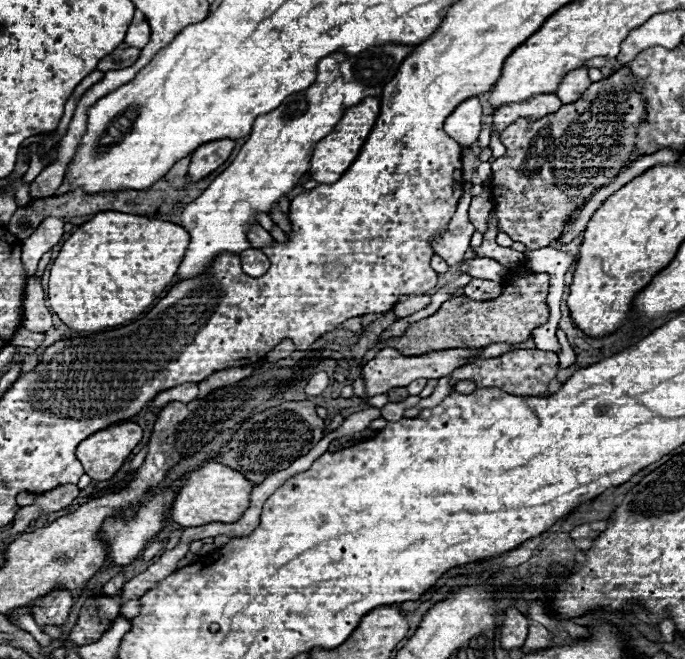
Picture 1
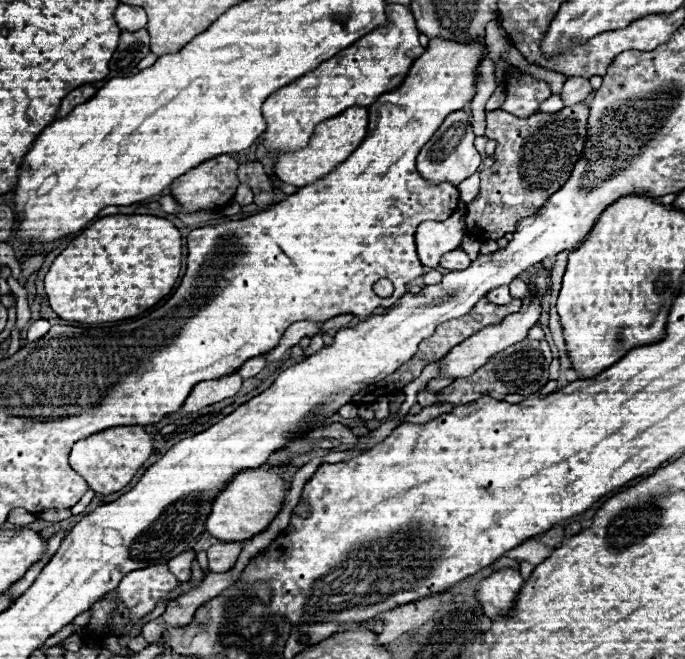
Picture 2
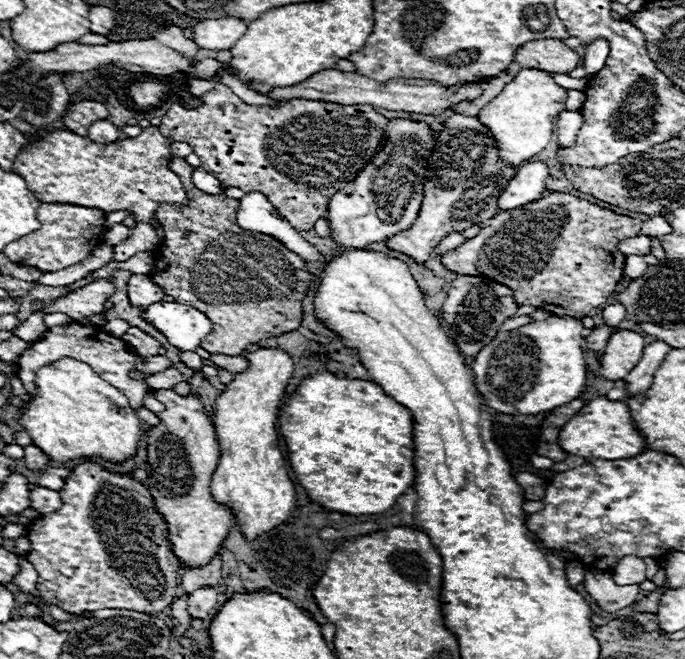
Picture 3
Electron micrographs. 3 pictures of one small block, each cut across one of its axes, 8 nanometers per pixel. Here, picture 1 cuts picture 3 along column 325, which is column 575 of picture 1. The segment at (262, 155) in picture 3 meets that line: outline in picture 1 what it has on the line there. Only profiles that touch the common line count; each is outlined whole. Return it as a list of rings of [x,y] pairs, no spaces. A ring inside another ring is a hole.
[[[628,66],[620,68],[608,78],[592,82],[590,90],[582,94],[578,102],[562,104],[562,108],[544,118],[518,118],[510,124],[500,140],[506,146],[506,154],[496,158],[492,164],[492,196],[496,206],[498,230],[506,232],[514,242],[522,242],[528,250],[550,246],[556,238],[562,236],[564,224],[586,204],[586,200],[596,194],[606,184],[614,182],[616,176],[624,170],[622,166],[630,160],[638,126],[646,120],[646,102],[640,92],[636,92],[636,78]]]

